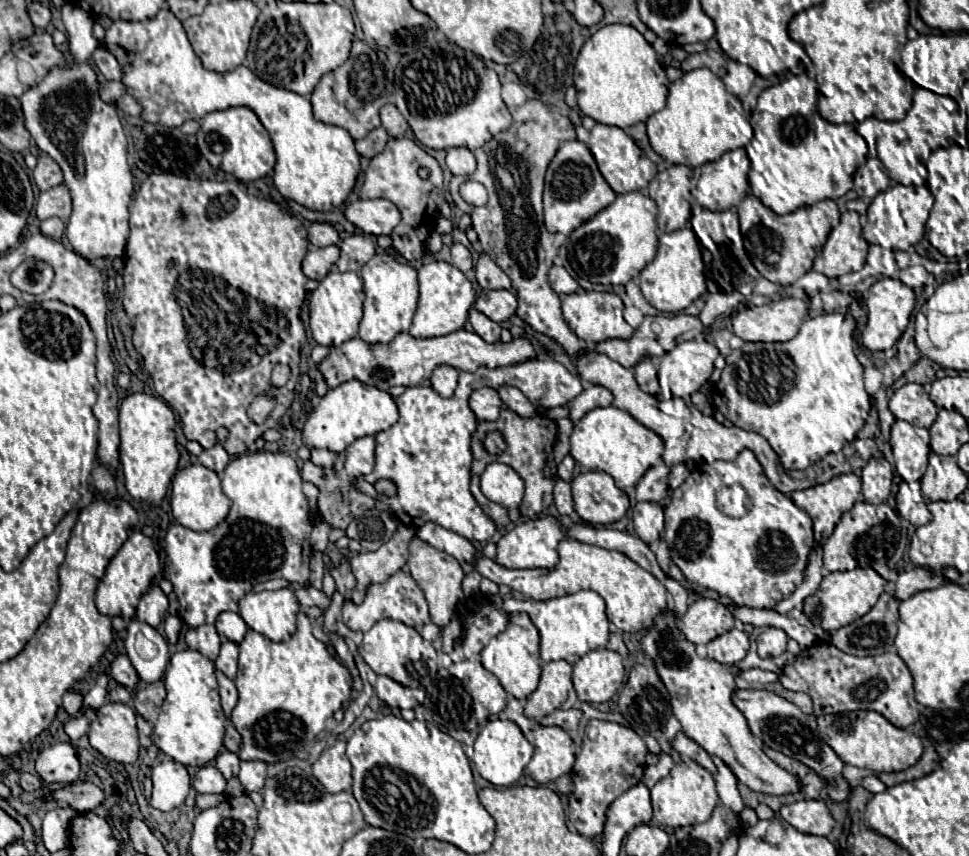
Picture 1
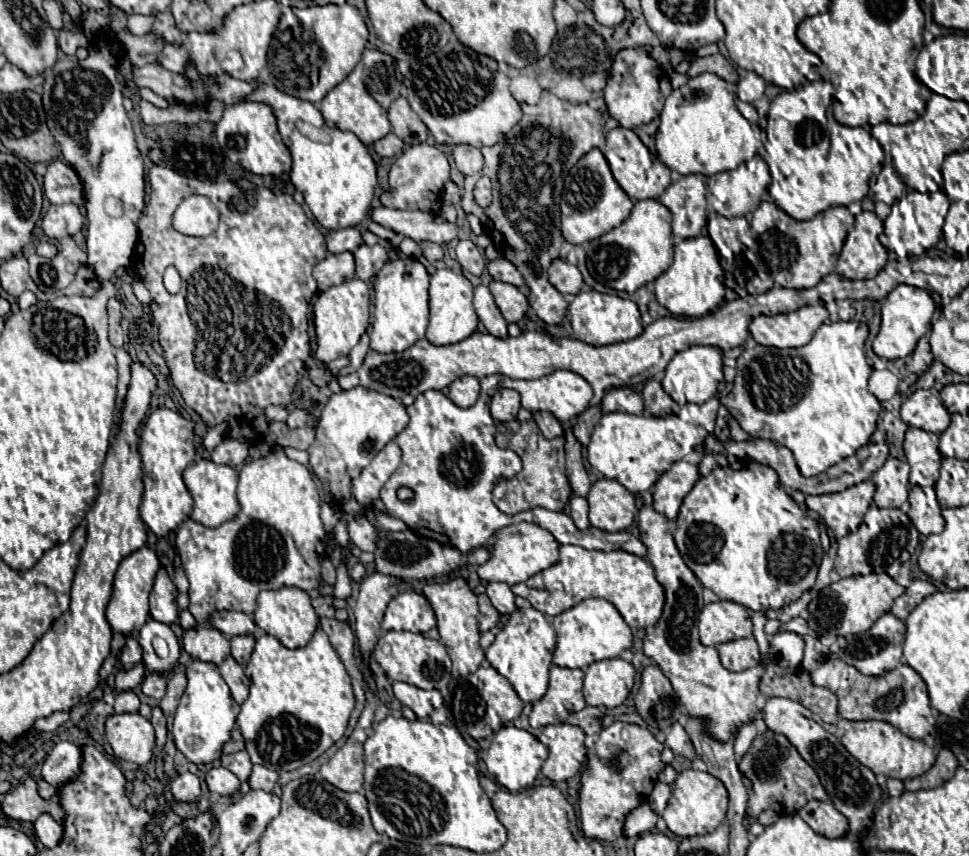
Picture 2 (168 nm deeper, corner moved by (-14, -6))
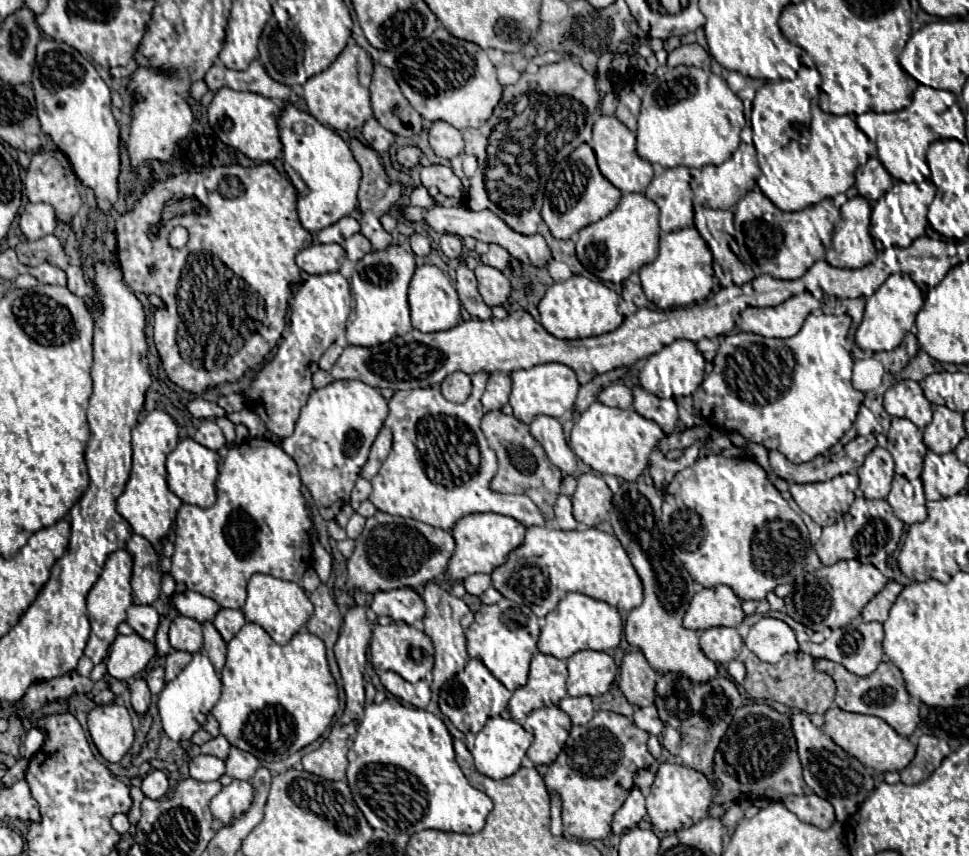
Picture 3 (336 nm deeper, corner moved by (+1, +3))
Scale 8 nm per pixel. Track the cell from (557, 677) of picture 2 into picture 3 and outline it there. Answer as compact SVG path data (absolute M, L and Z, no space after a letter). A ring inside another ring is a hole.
M536 653L530 663L528 683L514 691L508 709L516 721L528 717L534 709L556 705L566 693L566 663L544 653Z

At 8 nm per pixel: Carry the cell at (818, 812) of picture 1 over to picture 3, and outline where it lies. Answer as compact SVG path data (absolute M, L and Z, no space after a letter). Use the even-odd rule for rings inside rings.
M814 793L812 795L800 795L800 797L790 795L782 803L786 805L786 809L796 813L800 817L800 821L810 823L818 829L828 829L836 821L832 805Z

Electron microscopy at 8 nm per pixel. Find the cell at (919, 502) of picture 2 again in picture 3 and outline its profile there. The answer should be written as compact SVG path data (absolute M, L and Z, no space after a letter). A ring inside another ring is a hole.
M894 475L888 503L892 505L896 517L906 525L914 525L926 519L926 498L920 478L910 482L902 475Z

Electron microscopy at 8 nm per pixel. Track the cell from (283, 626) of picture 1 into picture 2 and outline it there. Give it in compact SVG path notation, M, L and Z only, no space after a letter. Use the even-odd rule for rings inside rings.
M283 586L279 590L263 590L257 598L257 610L255 610L255 624L265 630L267 634L275 636L283 646L287 648L301 648L305 646L313 632L317 630L319 618L311 606L311 598L305 590L295 586Z

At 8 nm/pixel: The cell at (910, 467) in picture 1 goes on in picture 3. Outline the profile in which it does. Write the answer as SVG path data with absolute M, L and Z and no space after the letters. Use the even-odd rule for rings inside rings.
M892 419L888 431L888 451L894 457L896 473L906 479L918 479L922 473L922 461L926 455L926 445L922 443L922 431L908 419Z

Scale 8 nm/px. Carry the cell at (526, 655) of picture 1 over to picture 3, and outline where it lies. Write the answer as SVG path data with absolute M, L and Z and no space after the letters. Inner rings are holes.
M502 599L496 605L482 605L476 613L474 623L466 631L468 655L472 659L480 659L508 691L516 691L528 681L528 665L536 651L538 635L538 617L524 613L516 603Z

